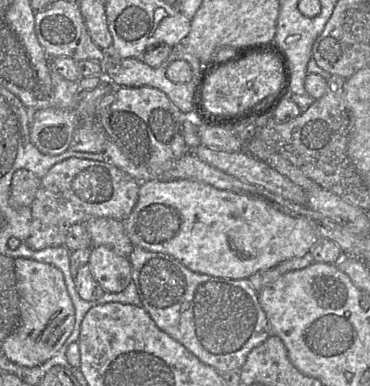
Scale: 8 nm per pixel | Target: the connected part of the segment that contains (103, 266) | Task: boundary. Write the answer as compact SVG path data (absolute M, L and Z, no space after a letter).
M106 246L91 247L88 265L94 279L105 292L121 292L131 282L131 265L128 258Z

